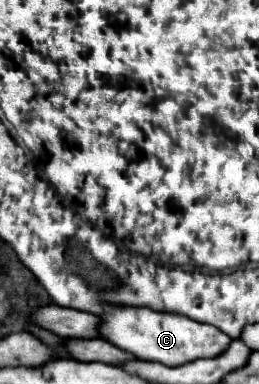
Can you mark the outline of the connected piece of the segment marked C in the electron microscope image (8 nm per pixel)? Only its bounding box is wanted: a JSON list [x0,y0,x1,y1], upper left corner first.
[102,307,232,367]

